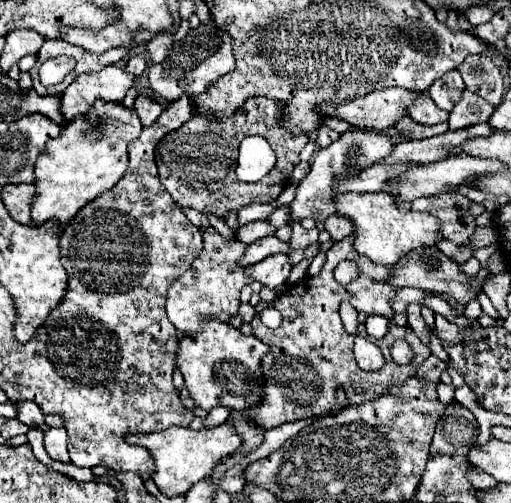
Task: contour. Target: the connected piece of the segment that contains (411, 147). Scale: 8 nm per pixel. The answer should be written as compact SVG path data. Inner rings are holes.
M488 123L474 125L468 129L460 131L448 131L444 135L436 135L430 139L418 139L418 141L404 141L396 143L392 149L392 155L384 159L384 163L398 163L398 161L412 161L412 163L430 163L448 157L450 149L456 145L462 145L466 139L478 137L478 135L488 135L492 127Z

